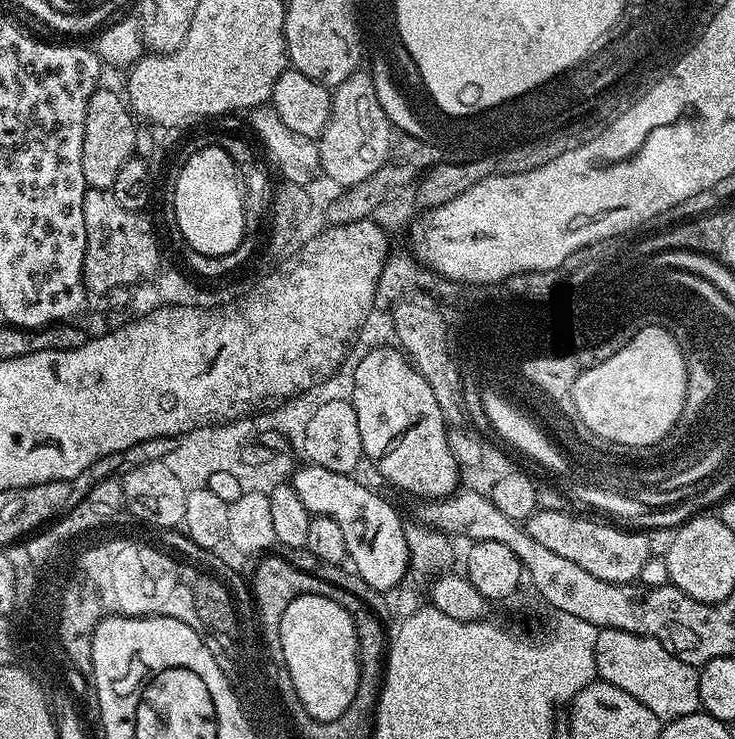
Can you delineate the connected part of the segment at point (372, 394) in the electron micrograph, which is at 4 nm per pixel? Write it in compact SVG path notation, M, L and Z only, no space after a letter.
M391 346L392 348L372 348L365 356L361 355L356 360L354 367L351 369L350 376L352 374L352 393L350 393L350 399L354 410L358 414L358 431L362 433L362 446L364 447L364 455L367 463L372 463L376 467L376 472L384 480L389 480L396 488L401 488L404 492L409 492L412 496L424 496L420 498L443 498L445 496L452 495L457 491L458 485L456 484L460 480L461 469L456 463L454 454L450 450L448 445L448 424L444 421L444 415L442 410L438 406L438 401L434 399L434 394L430 390L430 386L426 382L426 378L422 378L422 374L412 365L412 361L404 355L403 351L399 347Z

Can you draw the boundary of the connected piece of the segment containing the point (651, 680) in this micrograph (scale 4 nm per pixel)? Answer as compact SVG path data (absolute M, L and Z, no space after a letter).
M601 628L596 633L595 652L597 677L638 699L662 722L677 720L701 709L699 671L693 665L682 662L657 639Z

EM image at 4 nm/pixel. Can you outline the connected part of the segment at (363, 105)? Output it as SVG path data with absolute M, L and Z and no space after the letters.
M357 70L332 92L330 118L318 138L321 173L338 186L360 183L387 162L393 141L394 129L378 102L376 83L367 71Z

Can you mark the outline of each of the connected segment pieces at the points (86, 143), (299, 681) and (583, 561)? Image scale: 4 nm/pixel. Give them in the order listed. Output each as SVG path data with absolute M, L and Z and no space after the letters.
M97 87L86 110L86 130L82 138L82 174L88 188L110 190L122 166L126 166L126 162L137 155L137 121L122 99L121 93L119 96L118 93L104 87Z
M302 594L286 606L280 632L285 664L306 713L318 722L342 718L354 702L360 681L360 655L351 612L325 596Z
M541 507L526 522L530 538L542 542L554 554L562 558L570 558L582 570L594 574L594 578L602 578L615 584L631 584L637 579L646 566L654 548L648 545L648 540L640 532L623 532L623 527L613 526L599 519L587 520L584 516L571 516L568 512L559 512L556 508Z

